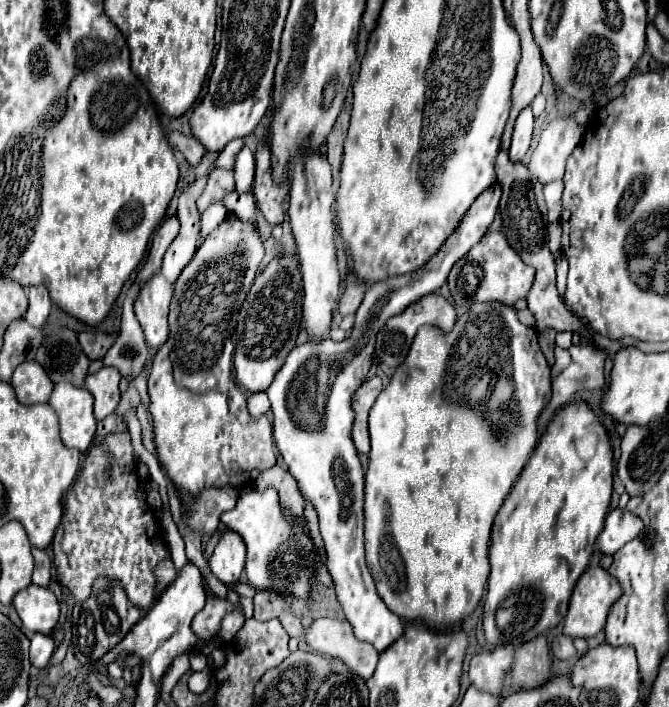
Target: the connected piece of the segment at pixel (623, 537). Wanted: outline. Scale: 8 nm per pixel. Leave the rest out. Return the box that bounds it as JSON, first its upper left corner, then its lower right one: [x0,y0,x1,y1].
[597,509,643,555]

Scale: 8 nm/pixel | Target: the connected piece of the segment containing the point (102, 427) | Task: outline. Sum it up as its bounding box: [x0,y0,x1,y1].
[95,413,127,441]

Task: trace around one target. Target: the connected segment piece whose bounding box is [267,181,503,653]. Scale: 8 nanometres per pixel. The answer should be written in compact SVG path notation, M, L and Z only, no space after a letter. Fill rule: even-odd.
M495 181L465 213L459 229L449 237L441 251L425 267L411 275L395 275L385 281L367 287L365 299L357 309L353 333L347 341L305 341L297 345L285 365L275 375L275 381L267 389L271 409L275 415L273 435L279 453L283 455L291 475L295 477L299 491L315 505L319 515L321 537L327 553L327 569L335 579L339 603L343 605L347 621L355 629L359 641L371 643L379 653L385 651L403 633L405 623L399 615L387 609L381 601L375 581L369 573L363 549L363 485L365 475L357 457L357 449L351 439L351 425L355 419L351 397L365 381L375 353L377 331L385 321L401 313L407 305L437 291L451 267L469 253L473 245L487 233L501 199L501 183ZM401 627L401 629L399 629Z

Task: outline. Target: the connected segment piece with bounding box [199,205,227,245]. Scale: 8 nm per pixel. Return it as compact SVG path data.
M211 205L205 213L203 213L203 223L201 223L201 237L199 237L199 245L205 241L205 237L225 219L227 209L225 205Z

